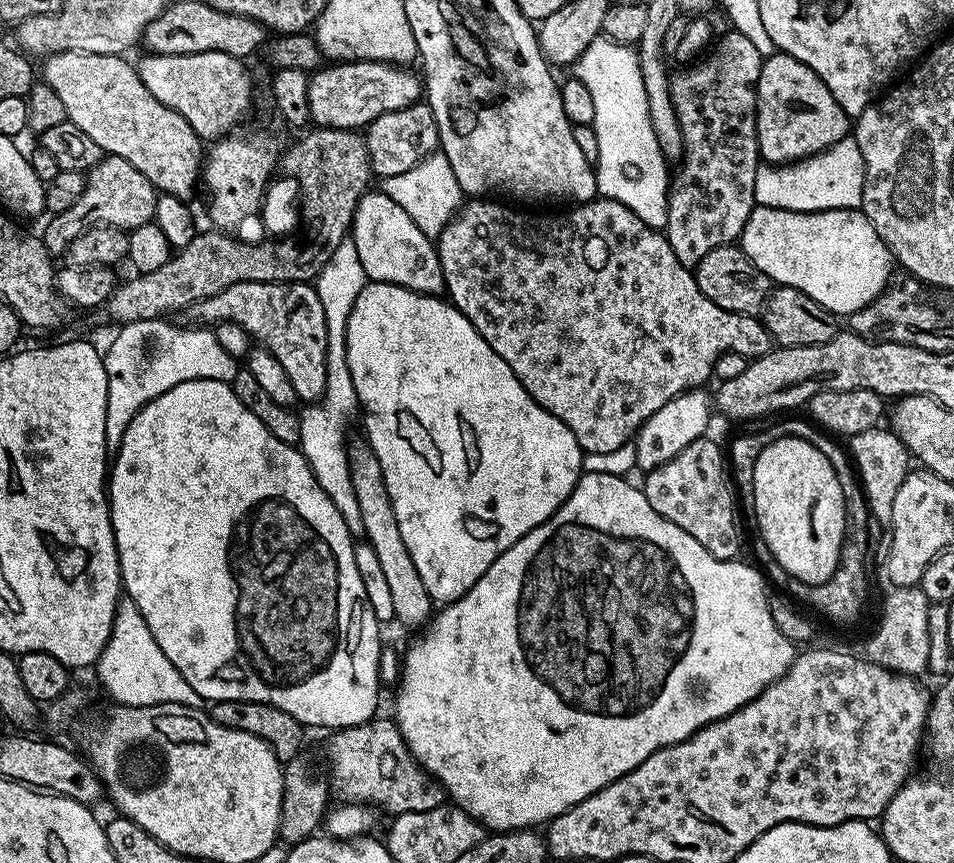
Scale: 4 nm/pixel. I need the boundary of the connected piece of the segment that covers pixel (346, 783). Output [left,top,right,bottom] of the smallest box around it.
[328,718,446,817]

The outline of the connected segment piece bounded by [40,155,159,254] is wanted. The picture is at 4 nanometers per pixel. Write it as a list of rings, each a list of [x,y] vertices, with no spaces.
[[[105,155],[98,166],[85,175],[83,192],[78,201],[50,218],[52,220],[40,232],[41,240],[50,254],[57,254],[63,253],[74,238],[92,227],[107,226],[132,231],[155,219],[158,198],[156,188],[140,170],[134,169],[125,159]]]

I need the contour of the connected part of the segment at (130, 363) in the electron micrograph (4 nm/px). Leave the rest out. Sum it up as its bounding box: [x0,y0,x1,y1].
[103,319,238,449]

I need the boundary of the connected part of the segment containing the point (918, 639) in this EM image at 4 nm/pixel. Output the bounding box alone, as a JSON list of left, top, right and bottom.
[863,586,932,677]

